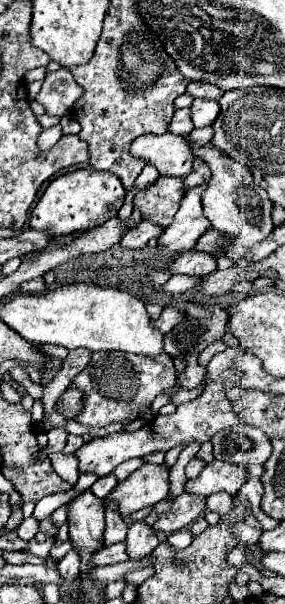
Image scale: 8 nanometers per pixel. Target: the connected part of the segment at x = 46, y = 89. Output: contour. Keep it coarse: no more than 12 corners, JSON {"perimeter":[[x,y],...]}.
{"perimeter":[[69,69],[45,77],[35,101],[63,117],[83,95]]}

